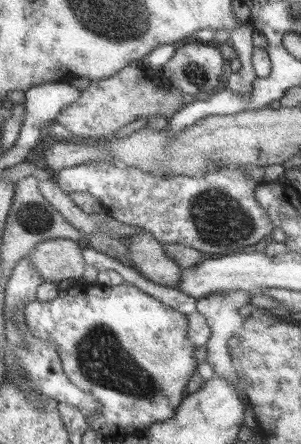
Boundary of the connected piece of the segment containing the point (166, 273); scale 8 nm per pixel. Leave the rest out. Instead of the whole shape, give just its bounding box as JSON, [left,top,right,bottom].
[128,228,183,289]

